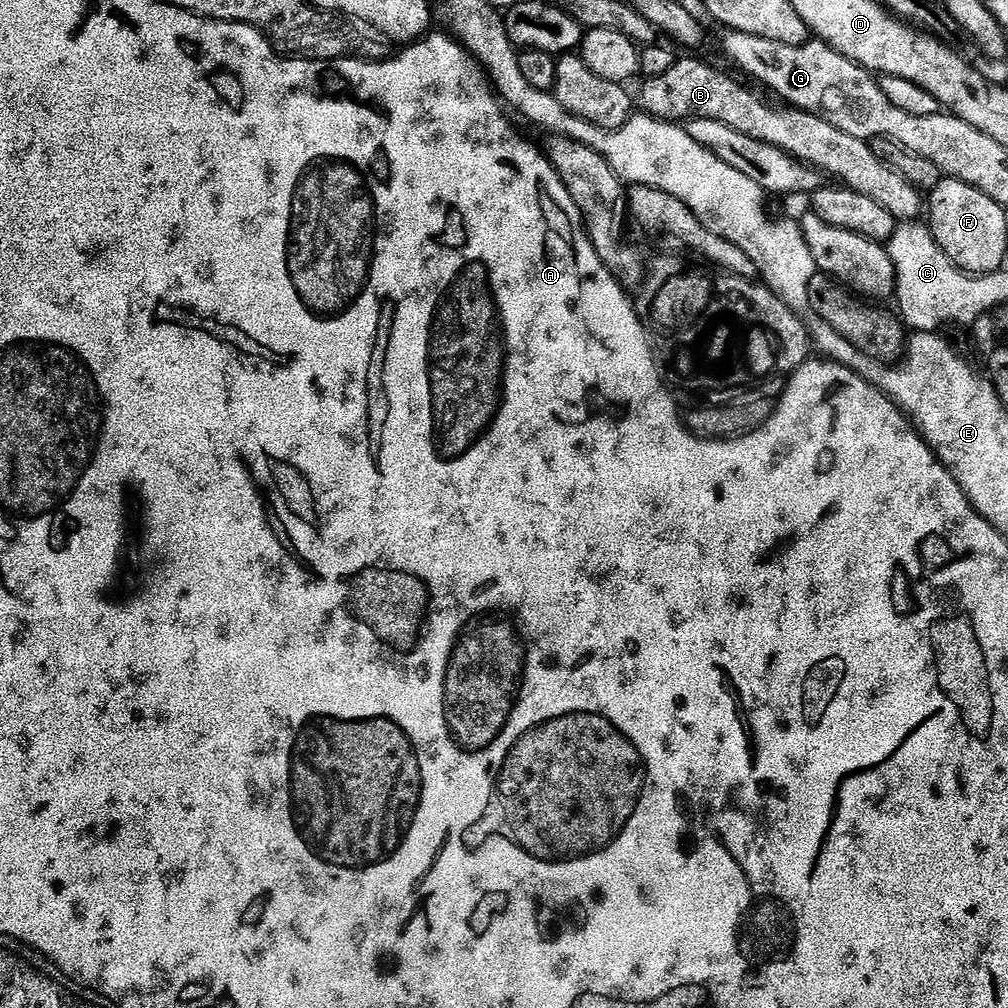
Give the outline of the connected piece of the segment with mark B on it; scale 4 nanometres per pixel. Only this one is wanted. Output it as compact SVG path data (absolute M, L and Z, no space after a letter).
M677 59L666 74L650 77L641 84L640 96L638 92L639 107L641 104L644 107L641 109L656 120L687 122L694 118L714 118L718 122L726 122L726 126L734 126L734 130L742 130L742 134L750 134L752 138L778 146L797 160L823 173L837 176L840 179L837 181L843 187L852 188L858 194L866 194L866 198L874 198L878 206L886 206L886 210L890 210L898 222L915 220L921 215L921 189L910 186L902 174L879 160L869 141L854 138L809 112L770 108L750 89L743 88L726 73L700 60Z

